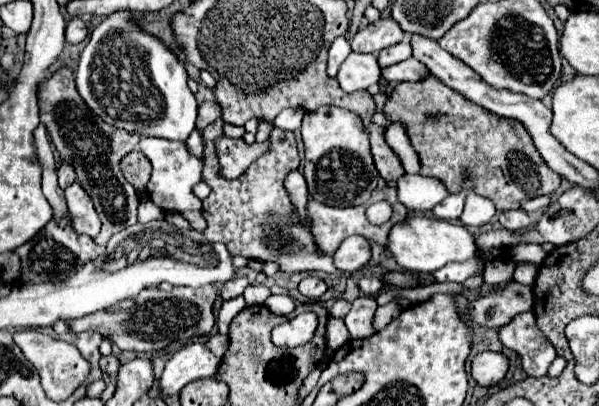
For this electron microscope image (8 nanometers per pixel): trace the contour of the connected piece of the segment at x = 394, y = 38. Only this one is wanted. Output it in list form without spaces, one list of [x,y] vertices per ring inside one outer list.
[[[381,18],[375,24],[367,24],[365,28],[361,28],[351,38],[351,48],[353,52],[379,54],[383,48],[401,42],[401,38],[403,38],[401,26],[393,18],[387,18],[387,20]]]

